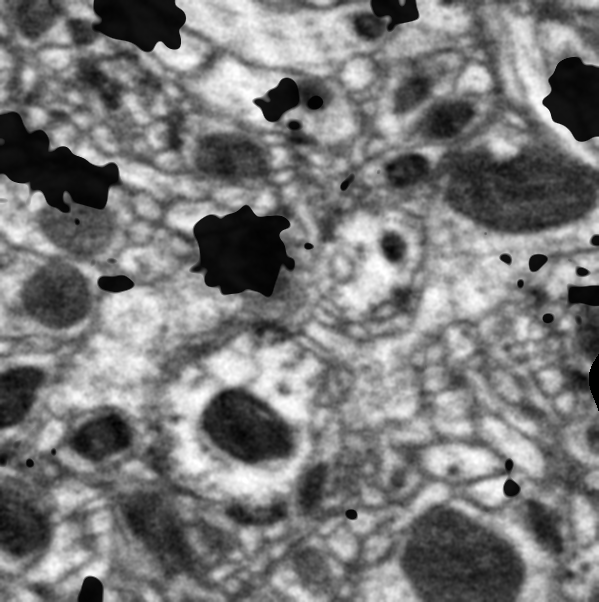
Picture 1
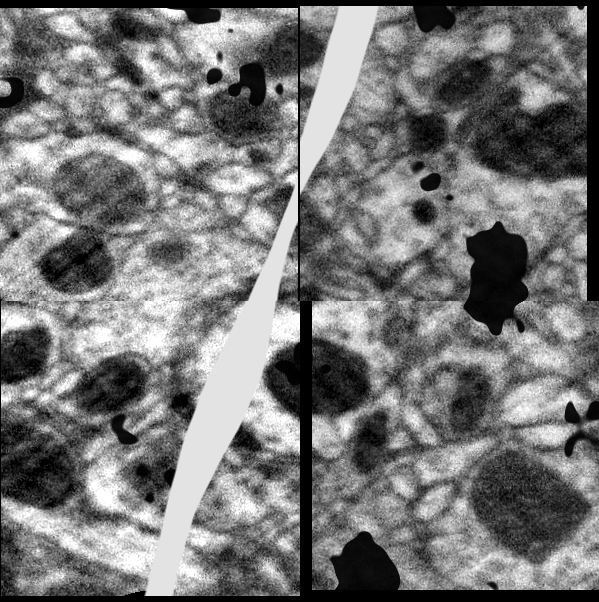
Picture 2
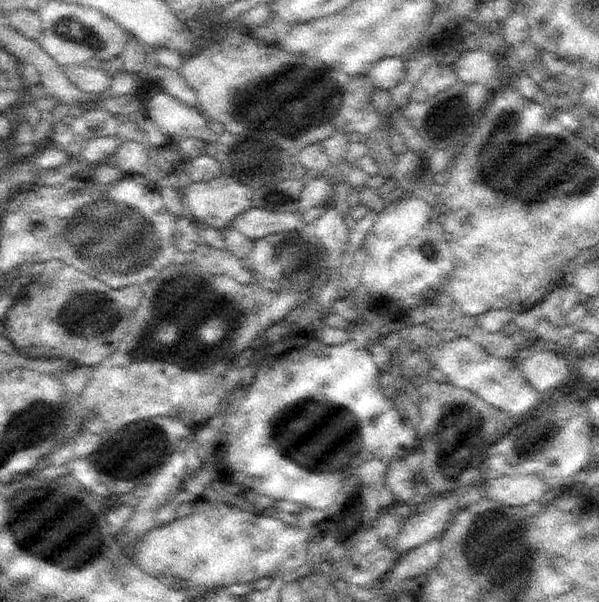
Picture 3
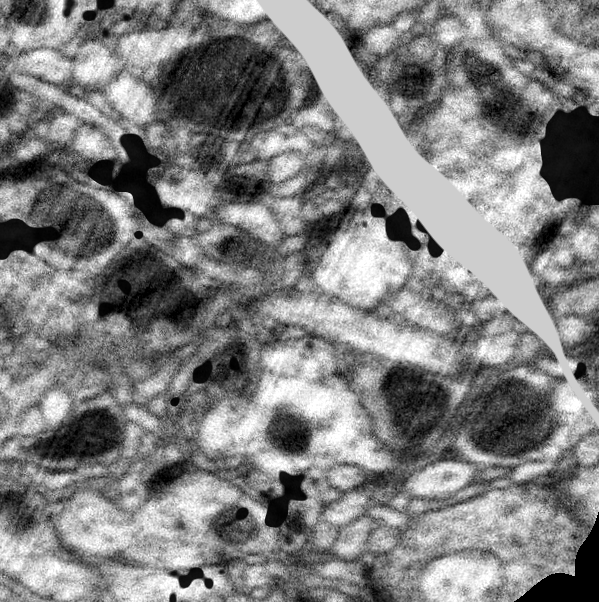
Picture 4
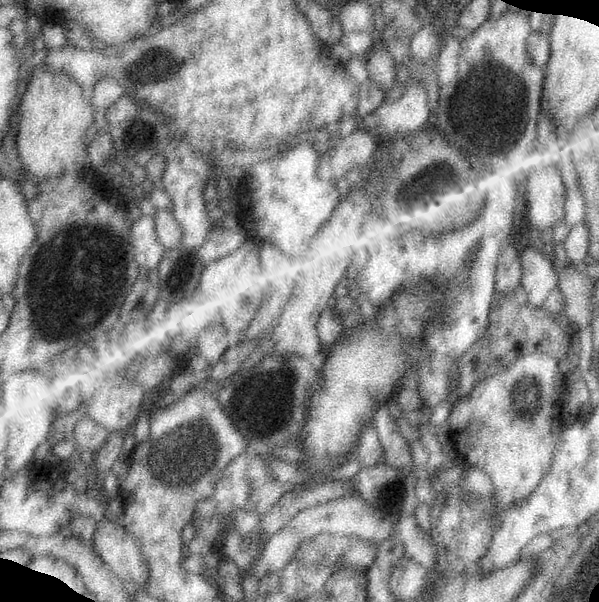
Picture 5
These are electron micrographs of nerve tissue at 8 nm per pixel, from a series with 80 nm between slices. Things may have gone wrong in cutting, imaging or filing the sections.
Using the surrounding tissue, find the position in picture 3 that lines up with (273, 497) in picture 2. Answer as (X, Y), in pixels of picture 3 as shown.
(272, 547)

